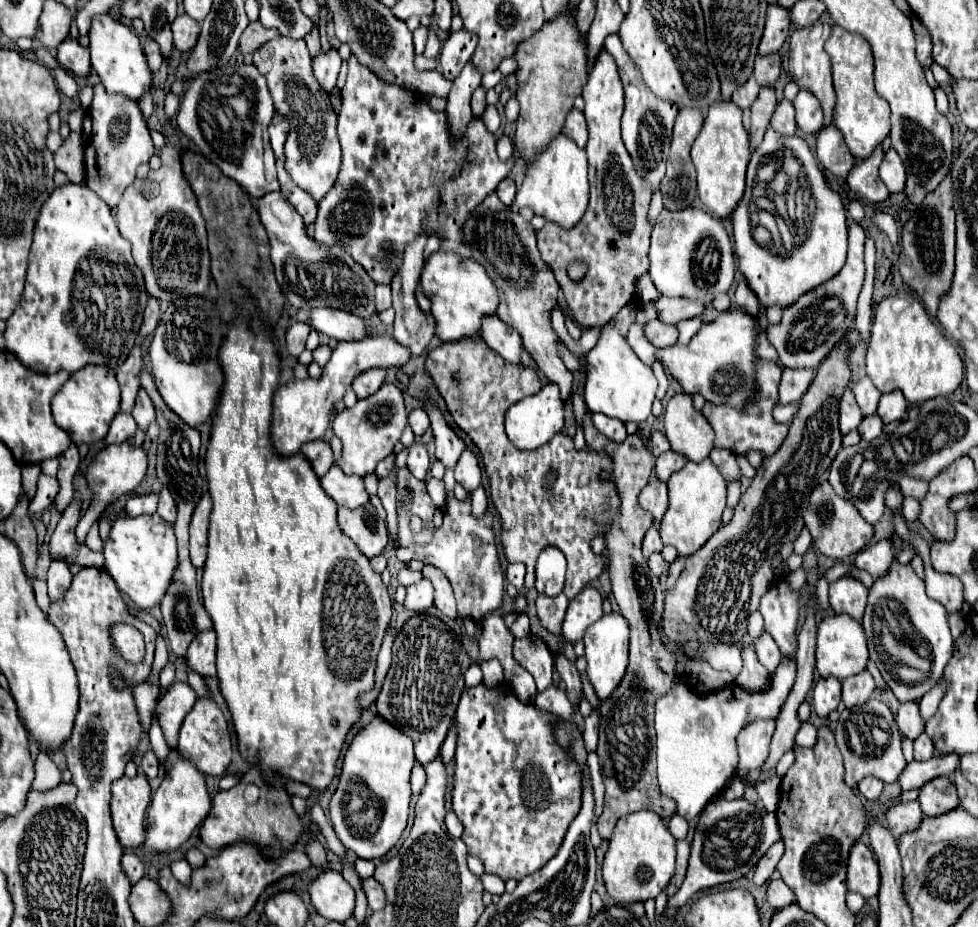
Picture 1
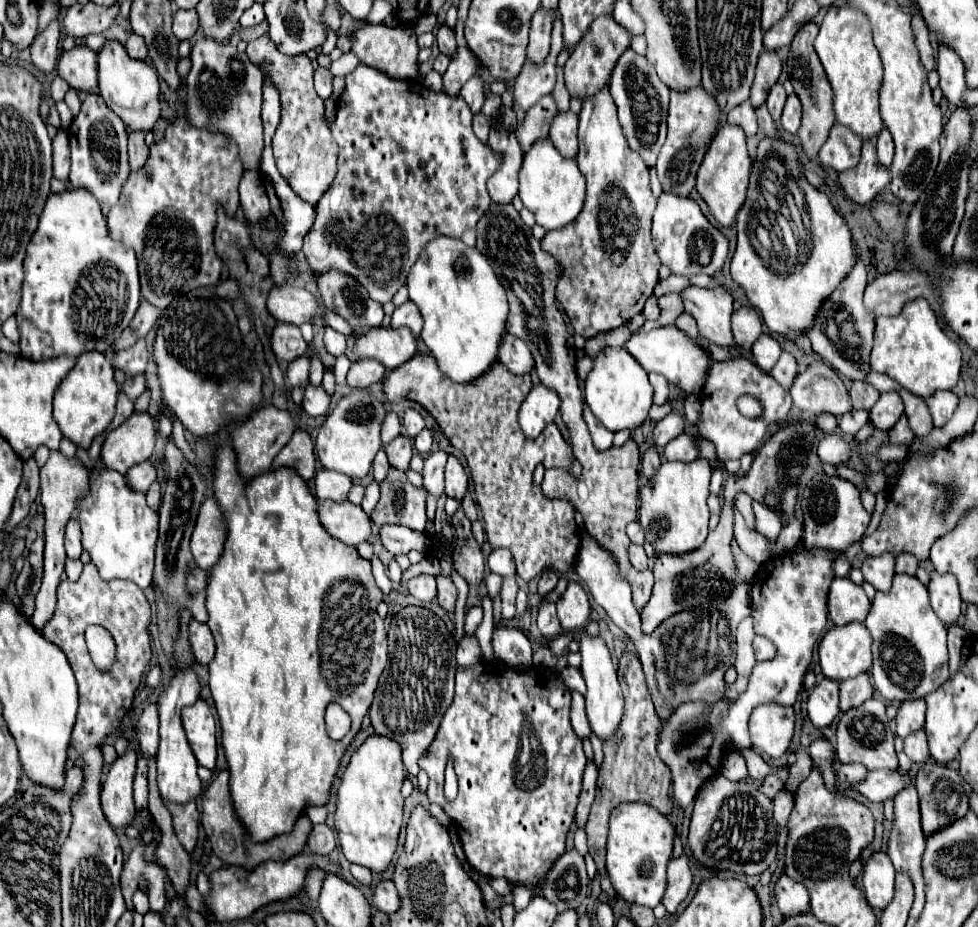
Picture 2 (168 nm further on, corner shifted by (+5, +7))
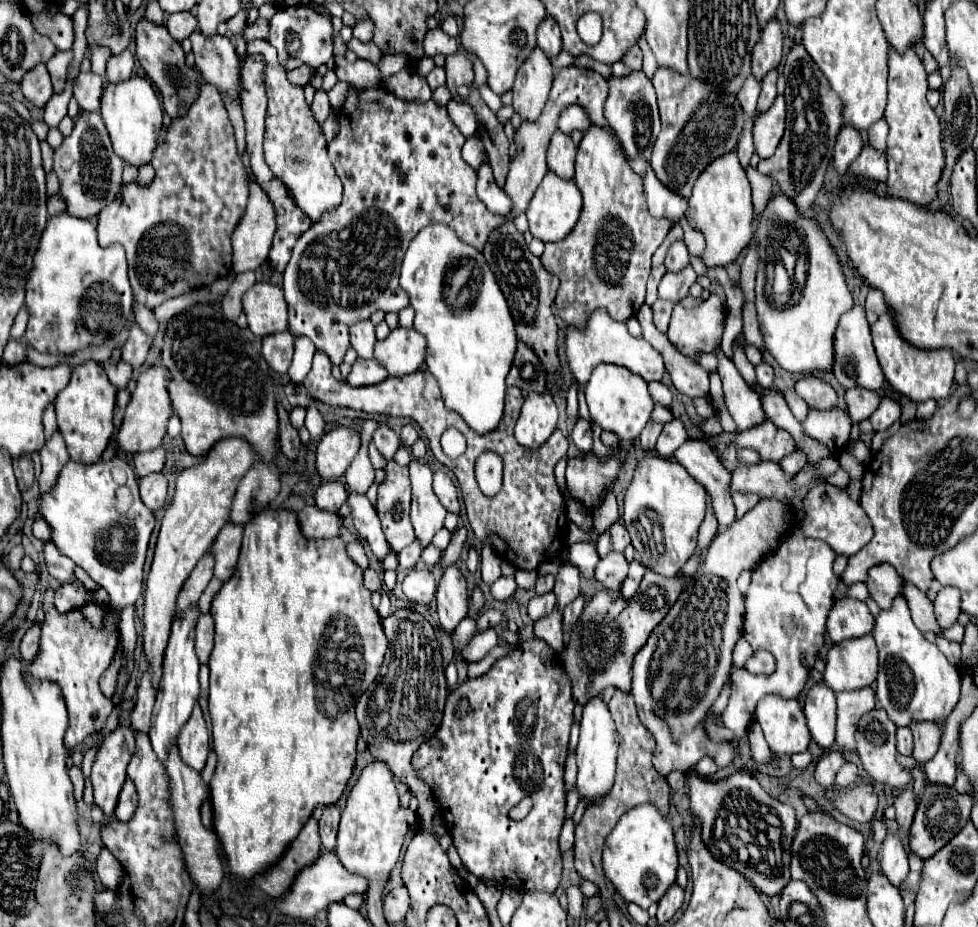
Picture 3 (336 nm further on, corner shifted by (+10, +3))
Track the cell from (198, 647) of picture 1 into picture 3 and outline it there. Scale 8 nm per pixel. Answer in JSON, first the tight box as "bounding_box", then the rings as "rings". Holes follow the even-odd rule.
{"bounding_box":[196,613,214,663],"rings":[[[206,613],[200,617],[198,629],[196,629],[196,655],[200,663],[208,663],[212,645],[214,645],[214,621],[212,621],[212,615]]]}

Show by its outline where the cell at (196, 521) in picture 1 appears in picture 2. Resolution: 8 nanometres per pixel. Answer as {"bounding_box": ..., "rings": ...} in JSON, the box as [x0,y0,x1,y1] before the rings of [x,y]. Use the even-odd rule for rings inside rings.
{"bounding_box":[191,495,225,571],"rings":[[[209,495],[199,511],[193,535],[191,535],[191,553],[195,563],[209,571],[213,563],[221,555],[221,547],[225,541],[225,525],[215,499]]]}

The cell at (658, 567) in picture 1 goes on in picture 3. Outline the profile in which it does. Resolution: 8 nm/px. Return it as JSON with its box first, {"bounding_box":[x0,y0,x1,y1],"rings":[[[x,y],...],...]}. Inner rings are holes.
{"bounding_box":[594,551,628,589],"rings":[[[610,551],[606,557],[602,557],[594,569],[596,581],[600,581],[606,589],[618,589],[622,581],[628,575],[628,561],[624,559],[622,553]]]}

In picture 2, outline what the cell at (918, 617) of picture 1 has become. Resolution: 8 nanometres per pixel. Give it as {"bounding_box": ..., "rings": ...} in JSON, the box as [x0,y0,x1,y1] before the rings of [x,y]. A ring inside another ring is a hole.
{"bounding_box":[865,575,947,701],"rings":[[[895,575],[893,587],[883,593],[877,591],[871,601],[871,611],[865,619],[865,627],[873,637],[873,667],[871,677],[877,691],[893,701],[907,701],[907,699],[923,699],[927,693],[935,691],[939,685],[947,681],[947,627],[943,621],[935,615],[931,607],[929,589],[913,575]],[[899,639],[905,639],[907,643],[899,643]],[[895,643],[905,645],[899,653],[917,653],[917,661],[891,661],[893,667],[887,667],[885,663],[887,655],[883,655],[883,645]]]}

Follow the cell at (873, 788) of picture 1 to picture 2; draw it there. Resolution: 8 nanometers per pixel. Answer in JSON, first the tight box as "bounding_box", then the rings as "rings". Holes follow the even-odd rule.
{"bounding_box":[837,763,867,785],"rings":[[[847,763],[847,765],[839,765],[837,769],[837,779],[843,785],[859,785],[865,777],[867,777],[867,767],[859,765],[859,763]]]}

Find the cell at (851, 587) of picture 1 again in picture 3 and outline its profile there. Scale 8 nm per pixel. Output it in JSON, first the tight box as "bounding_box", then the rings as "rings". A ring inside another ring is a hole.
{"bounding_box":[828,597,874,643],"rings":[[[844,597],[834,603],[828,615],[828,635],[832,643],[842,643],[846,639],[856,639],[872,633],[874,617],[866,603]]]}

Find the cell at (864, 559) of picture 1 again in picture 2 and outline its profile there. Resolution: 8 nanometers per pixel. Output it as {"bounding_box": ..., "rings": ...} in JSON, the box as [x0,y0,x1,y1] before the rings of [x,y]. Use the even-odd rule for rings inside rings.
{"bounding_box":[861,553,895,591],"rings":[[[891,553],[865,557],[861,571],[863,571],[865,581],[869,581],[875,589],[887,591],[891,587],[891,577],[895,575],[895,557]]]}

